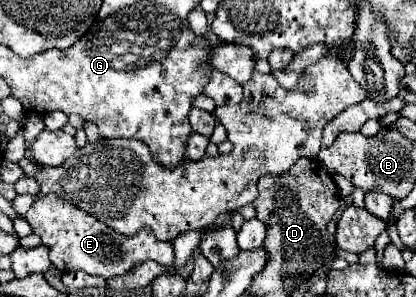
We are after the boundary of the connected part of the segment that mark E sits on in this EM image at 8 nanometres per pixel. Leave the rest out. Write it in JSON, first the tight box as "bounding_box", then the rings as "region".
{"bounding_box":[25,196,173,278],"region":[[[45,196],[41,200],[35,200],[25,220],[31,224],[33,232],[41,238],[41,242],[49,248],[49,258],[53,266],[63,272],[83,270],[103,278],[117,278],[145,260],[155,260],[163,266],[173,264],[171,242],[157,240],[149,228],[141,228],[135,236],[119,234],[107,224],[99,222],[95,216],[79,210],[65,200],[59,200],[57,196]]]}

